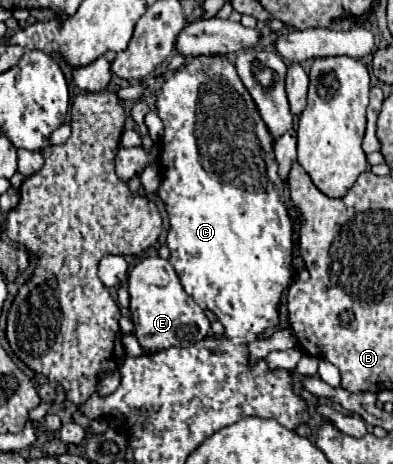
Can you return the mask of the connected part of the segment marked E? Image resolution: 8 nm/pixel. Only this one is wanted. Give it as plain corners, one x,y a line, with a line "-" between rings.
146,257
128,275
130,313
134,335
144,353
154,353
168,347
190,347
210,333
210,321
204,311
184,293
170,261
162,257

